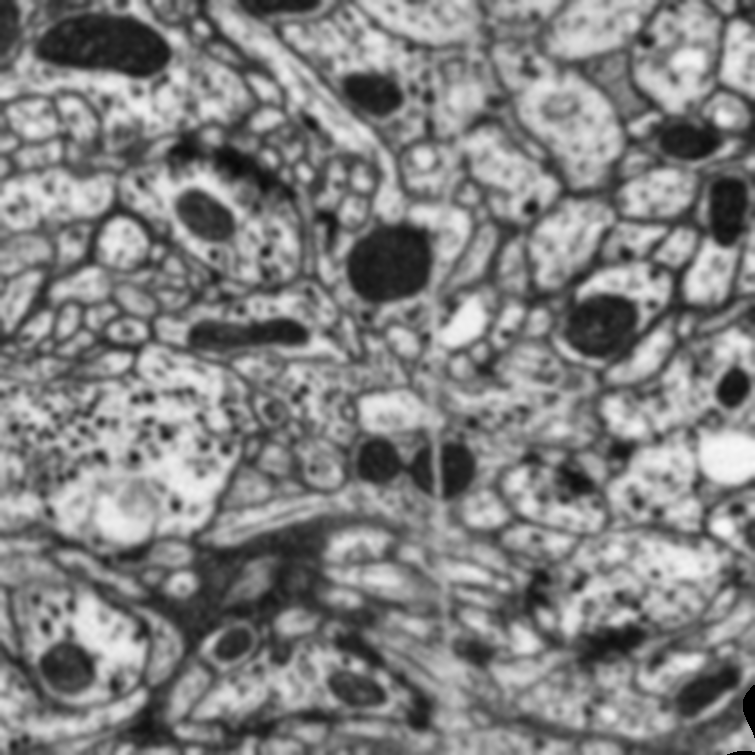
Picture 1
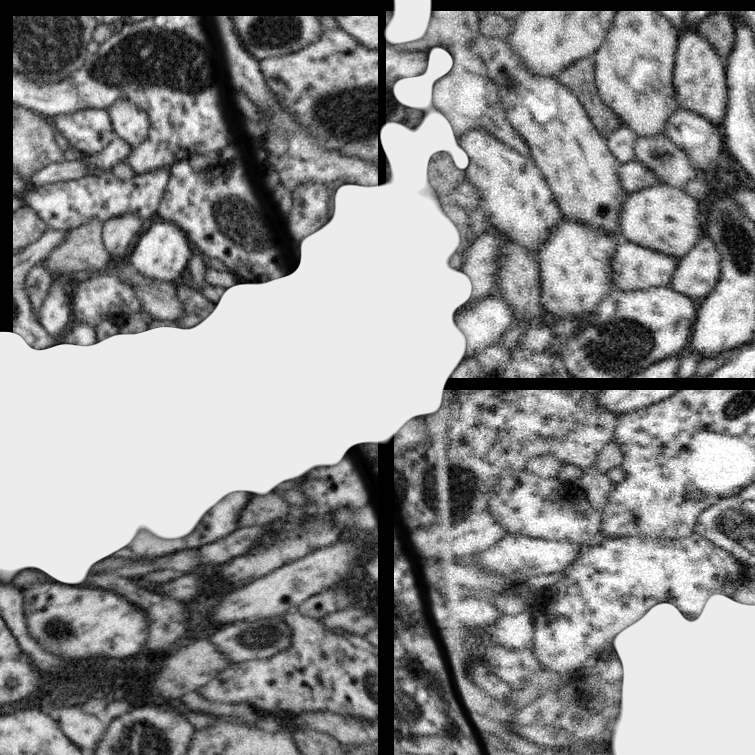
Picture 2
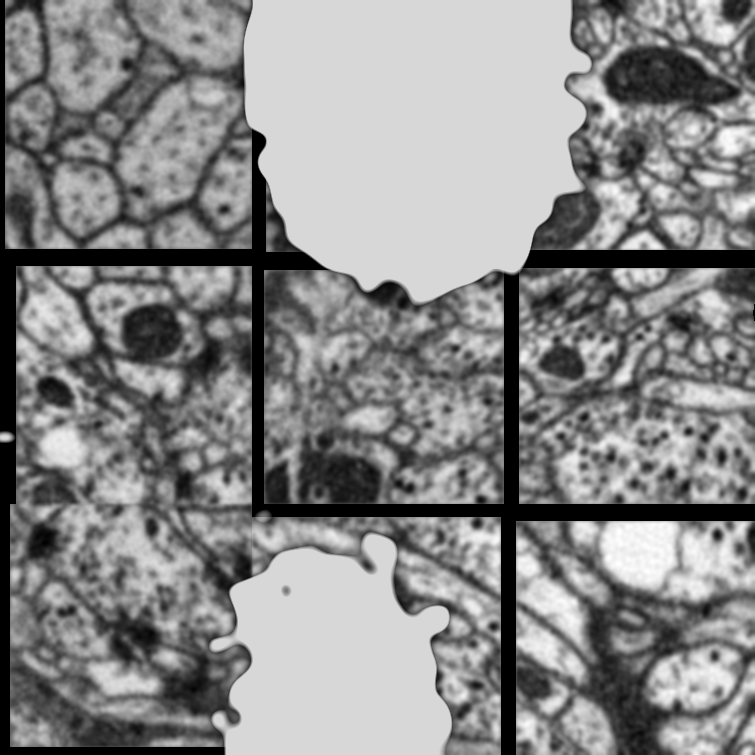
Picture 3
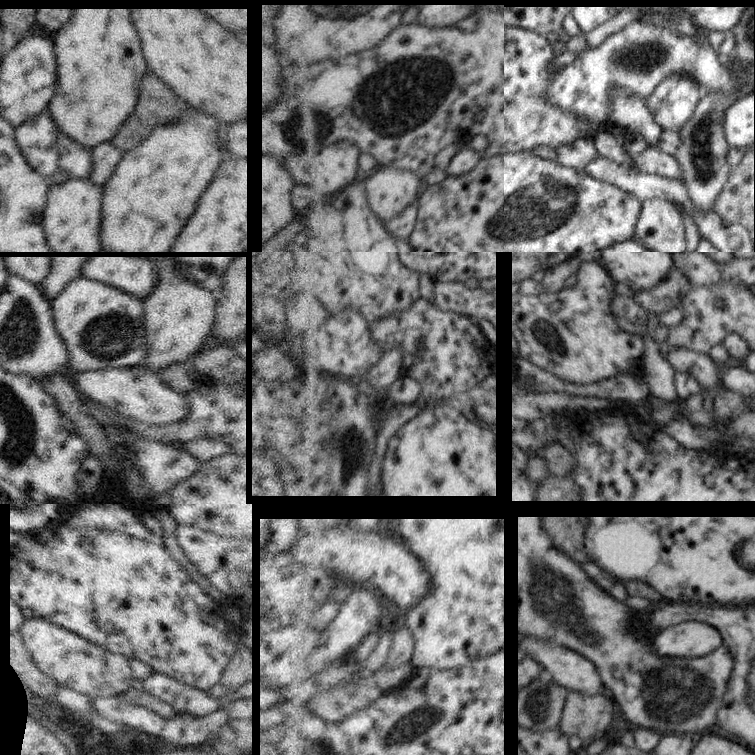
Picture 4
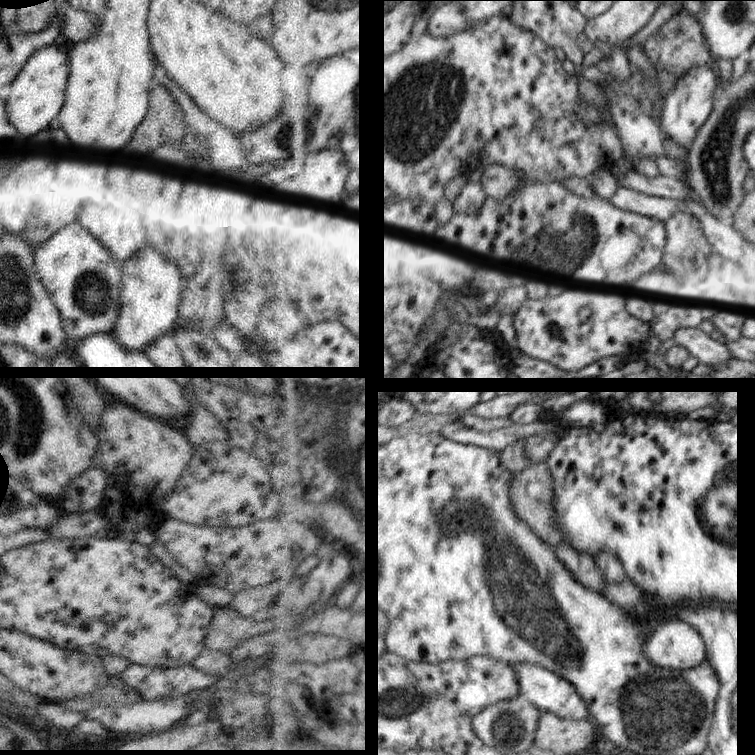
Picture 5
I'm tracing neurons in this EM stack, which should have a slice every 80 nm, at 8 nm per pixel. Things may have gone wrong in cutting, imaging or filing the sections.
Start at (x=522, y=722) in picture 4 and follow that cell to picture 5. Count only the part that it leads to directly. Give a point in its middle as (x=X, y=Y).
(x=508, y=726)

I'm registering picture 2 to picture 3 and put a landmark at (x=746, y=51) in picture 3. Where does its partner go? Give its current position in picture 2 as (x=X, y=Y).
(x=80, y=28)

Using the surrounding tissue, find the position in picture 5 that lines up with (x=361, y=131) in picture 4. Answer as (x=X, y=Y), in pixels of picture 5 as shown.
(x=350, y=140)

